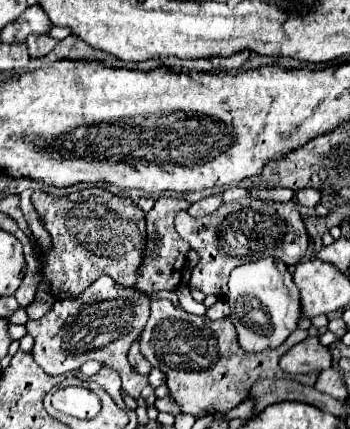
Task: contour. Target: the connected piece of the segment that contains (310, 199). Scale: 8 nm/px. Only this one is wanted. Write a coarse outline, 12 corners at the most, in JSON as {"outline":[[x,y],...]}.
{"outline":[[302,189],[296,193],[298,203],[316,207],[320,203],[320,191]]}

